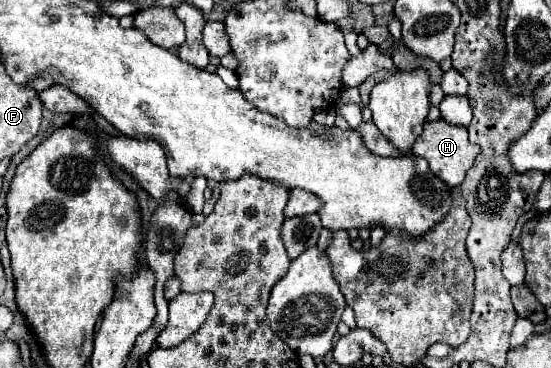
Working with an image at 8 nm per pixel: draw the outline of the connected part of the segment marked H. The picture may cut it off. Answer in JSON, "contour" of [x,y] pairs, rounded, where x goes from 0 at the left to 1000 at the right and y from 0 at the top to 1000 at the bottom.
{"contour":[[[804,323],[786,329],[786,334],[771,334],[771,351],[768,351],[764,372],[753,383],[753,394],[750,394],[746,410],[750,410],[753,421],[775,432],[779,459],[782,459],[800,492],[808,492],[815,508],[837,503],[848,459],[858,448],[862,427],[873,416],[873,405],[851,383],[844,345],[815,340],[815,334],[804,329]]]}

